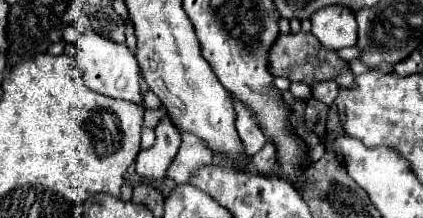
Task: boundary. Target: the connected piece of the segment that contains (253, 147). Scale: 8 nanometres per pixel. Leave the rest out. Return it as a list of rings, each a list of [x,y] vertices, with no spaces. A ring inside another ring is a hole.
[[[247,109],[237,111],[237,129],[241,131],[241,141],[245,141],[245,151],[249,155],[255,155],[267,143],[255,117],[251,113],[247,113]]]

